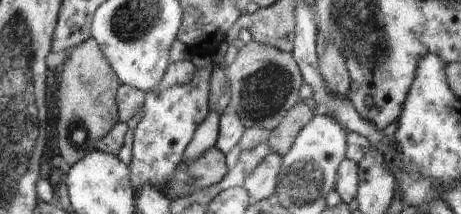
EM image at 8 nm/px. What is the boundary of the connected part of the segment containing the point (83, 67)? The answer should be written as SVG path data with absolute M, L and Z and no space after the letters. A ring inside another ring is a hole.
M93 38L74 49L64 65L58 94L57 129L60 156L70 168L96 151L96 142L119 122L118 86L121 82Z

